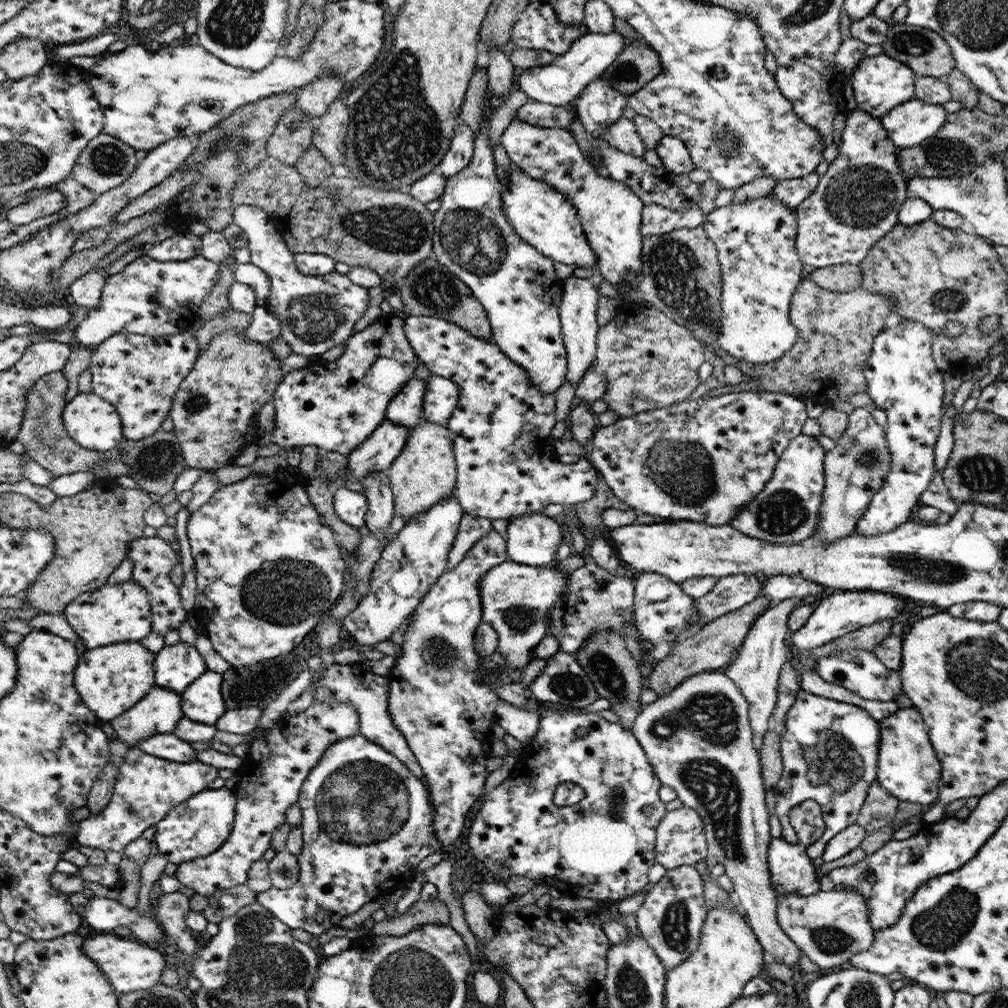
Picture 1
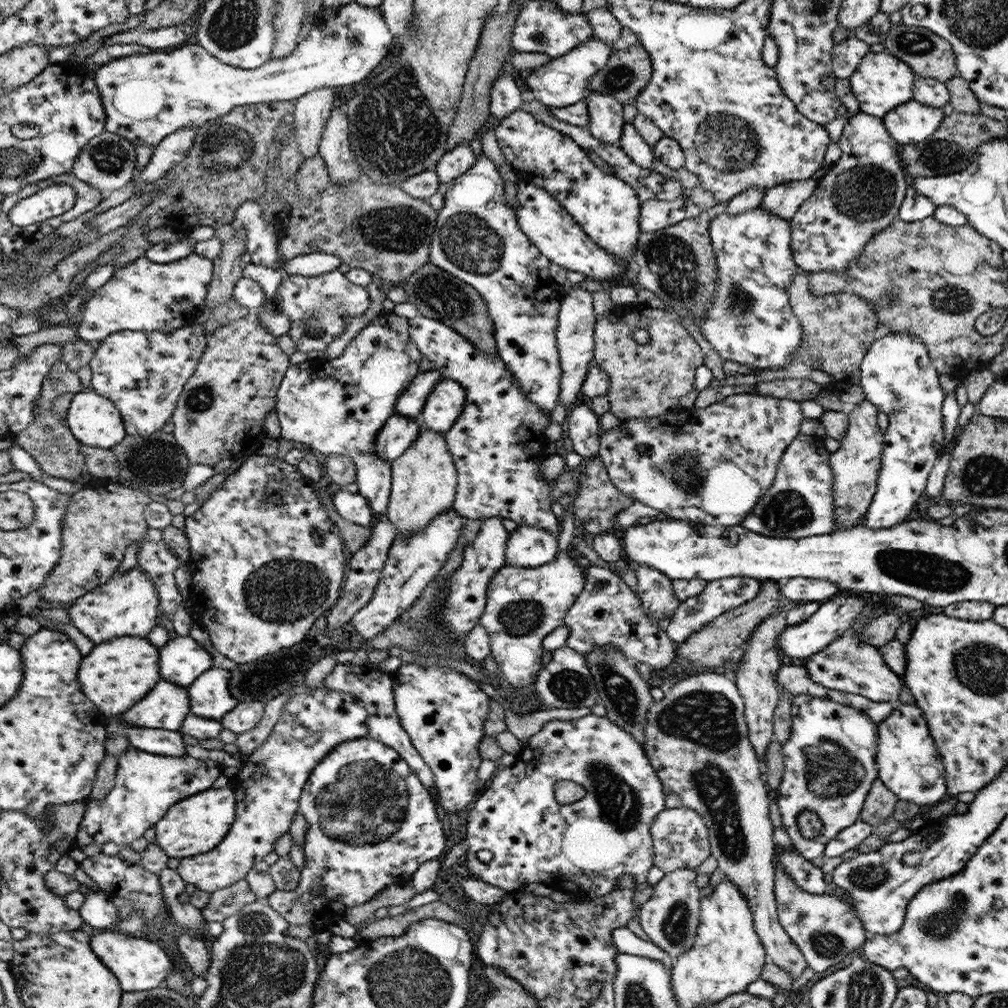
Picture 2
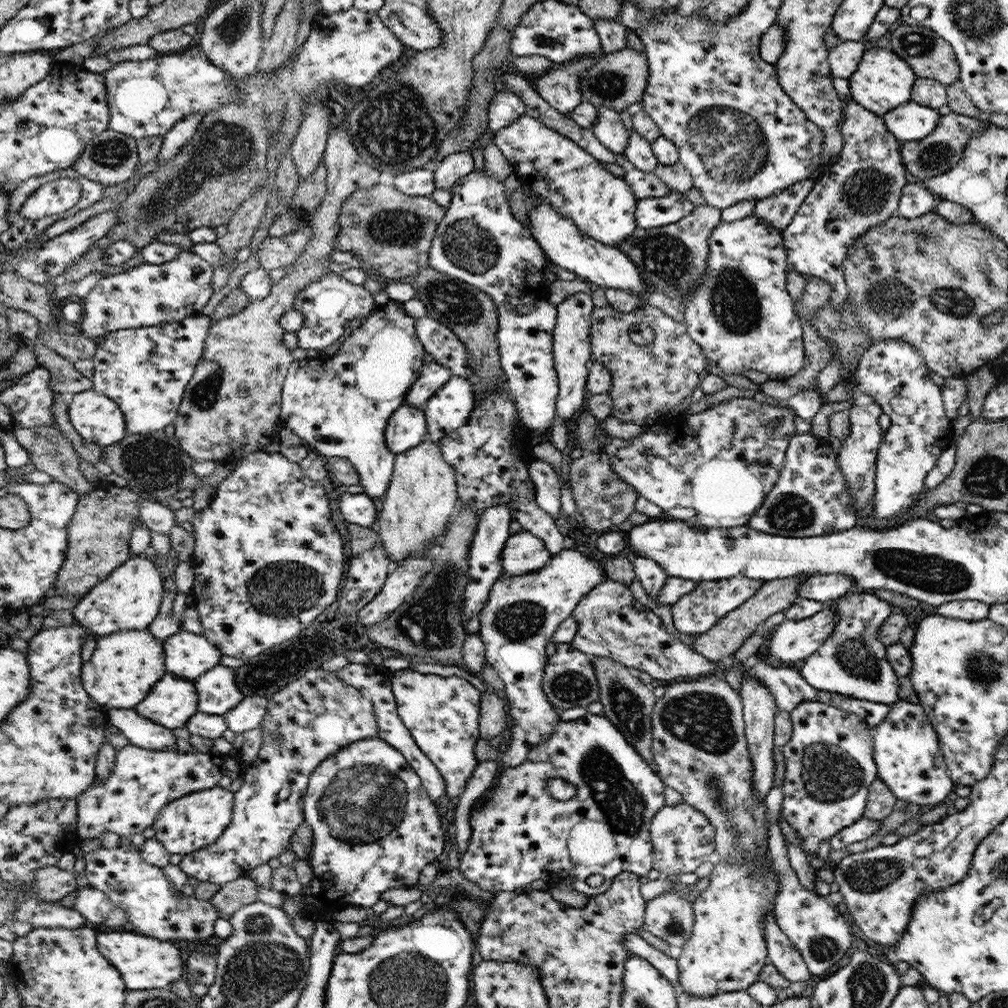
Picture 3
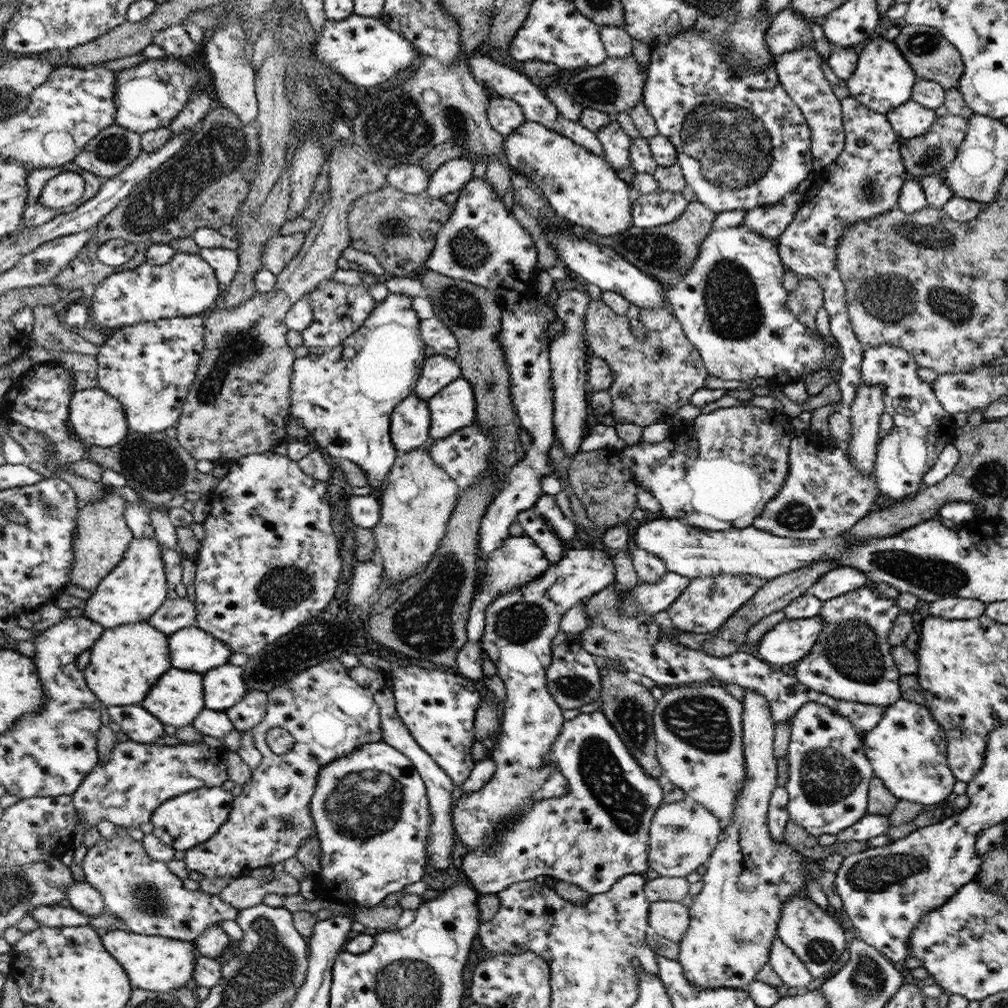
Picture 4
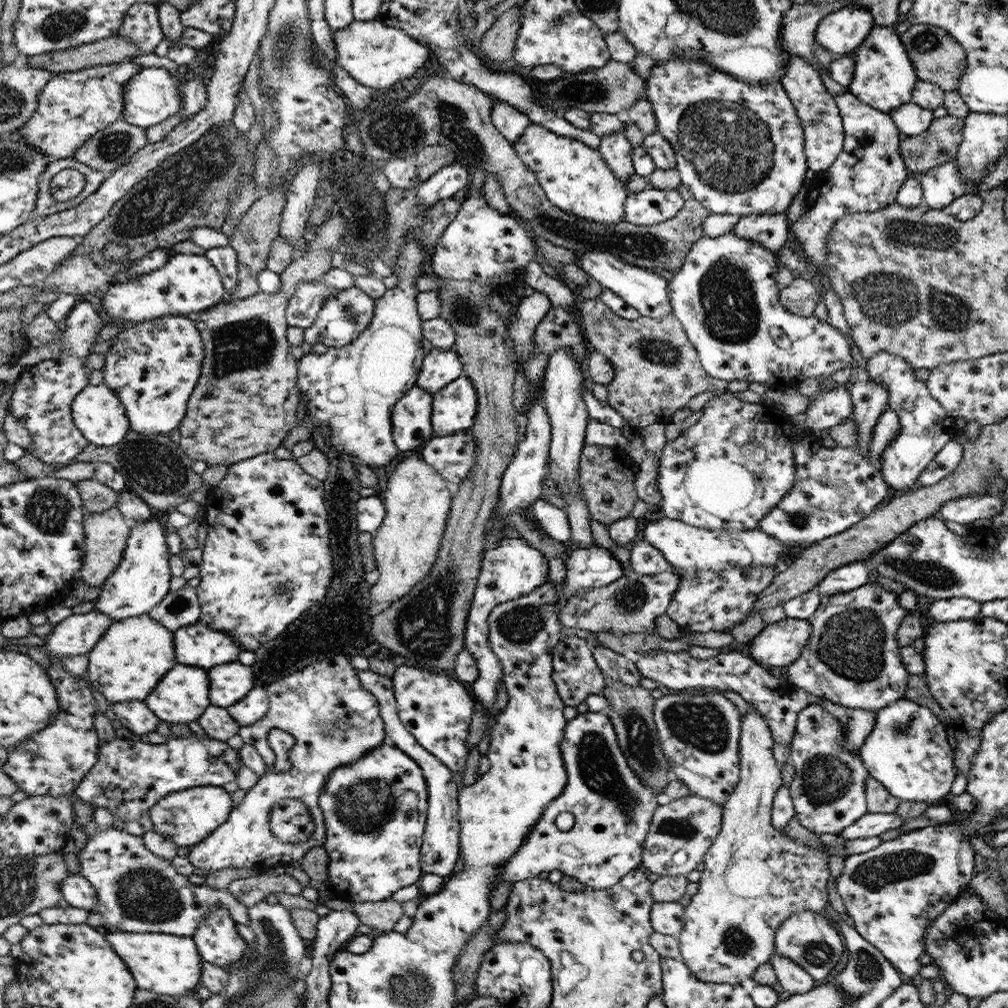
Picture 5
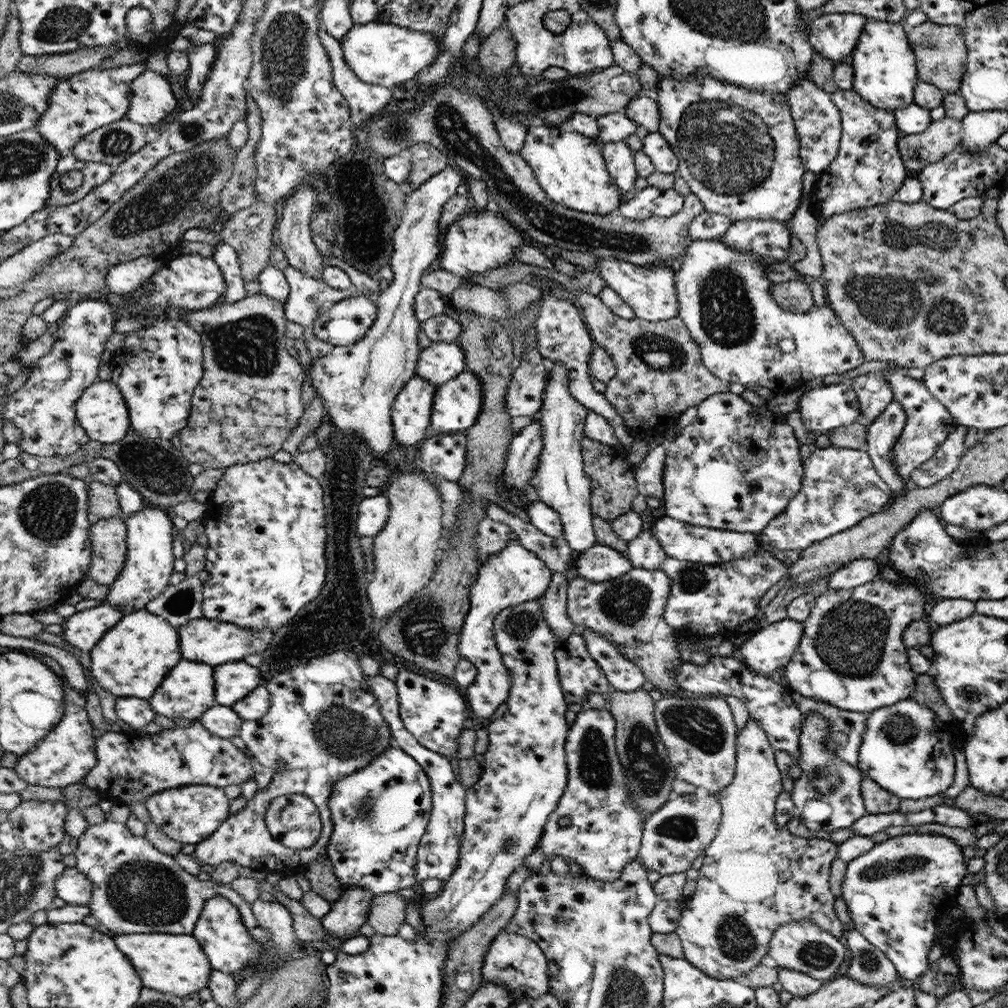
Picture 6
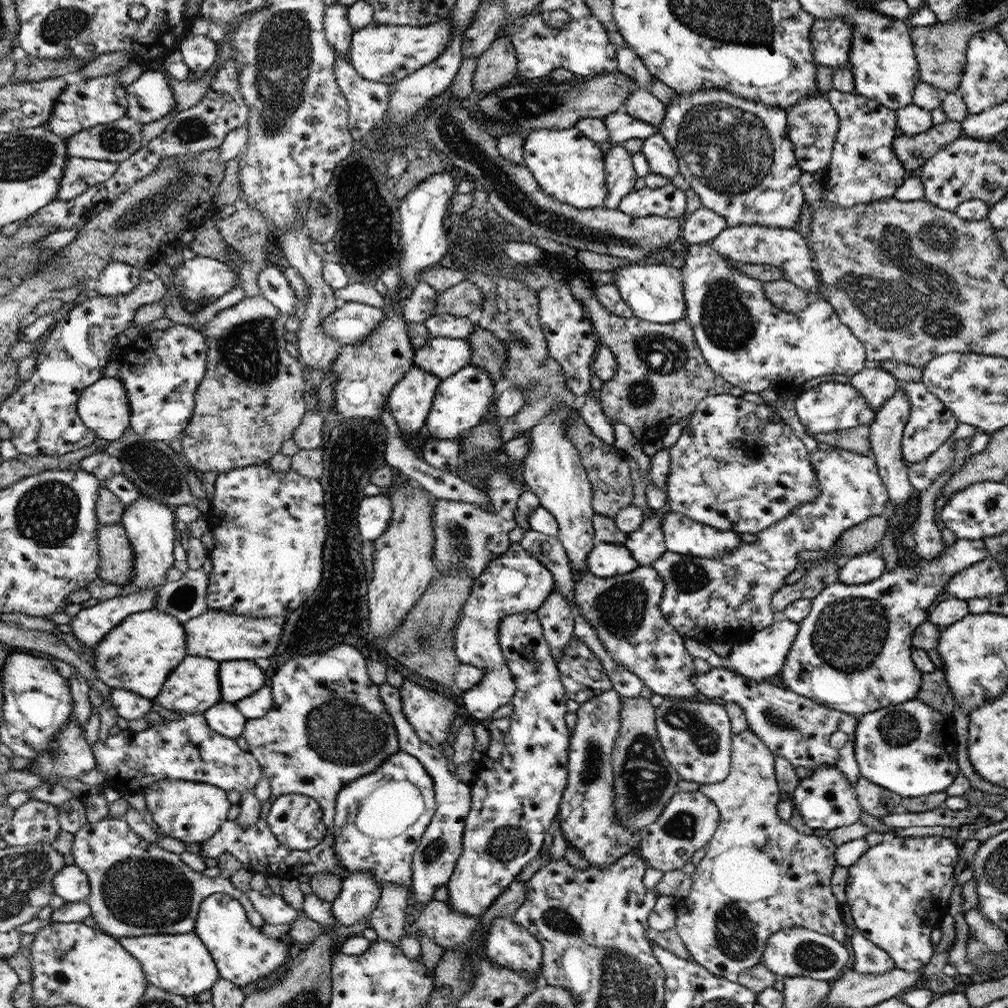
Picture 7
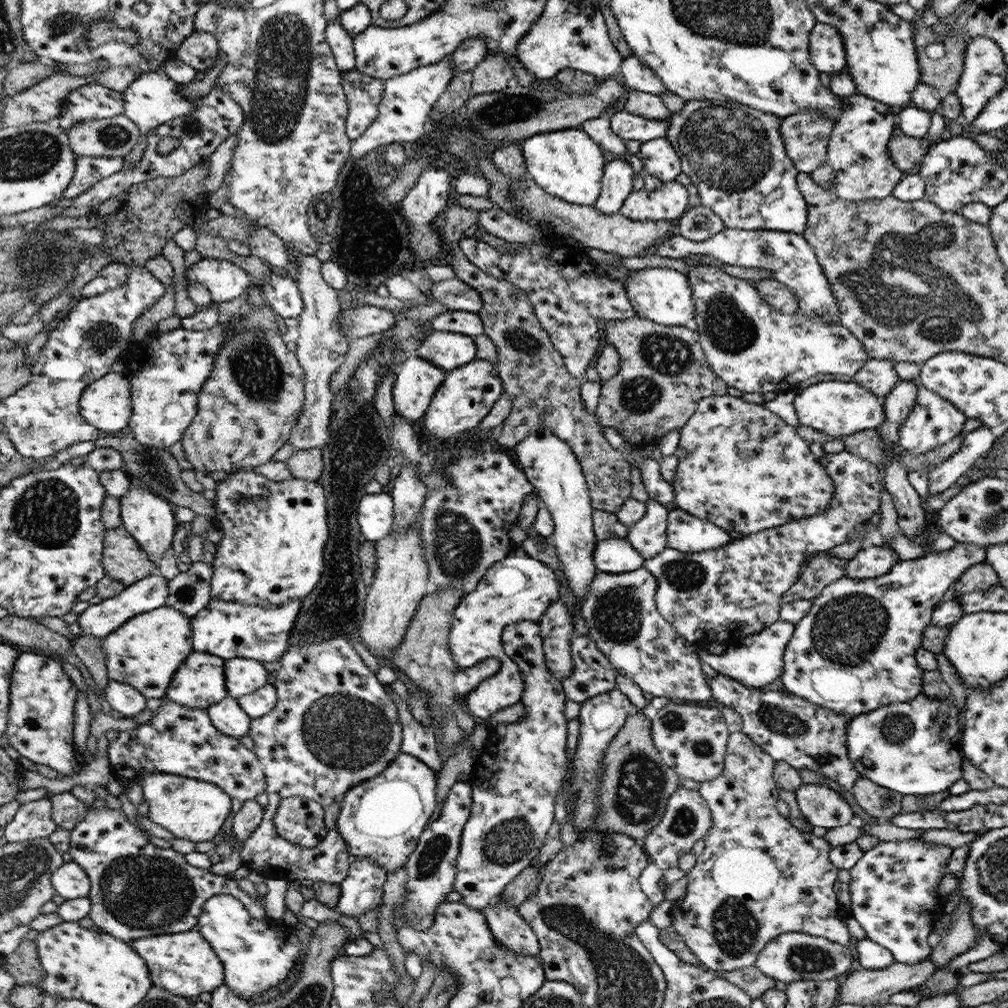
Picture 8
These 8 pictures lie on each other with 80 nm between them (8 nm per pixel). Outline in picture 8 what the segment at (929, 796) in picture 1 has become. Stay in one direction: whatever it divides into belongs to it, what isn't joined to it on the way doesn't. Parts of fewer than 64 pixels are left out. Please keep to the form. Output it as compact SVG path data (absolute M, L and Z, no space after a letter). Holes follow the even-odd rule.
M922 692L908 702L892 703L864 714L851 716L847 732L848 756L860 777L868 778L874 784L901 795L936 794L949 790L954 782L962 778L960 719L953 700L954 698L950 696L945 700L928 698Z

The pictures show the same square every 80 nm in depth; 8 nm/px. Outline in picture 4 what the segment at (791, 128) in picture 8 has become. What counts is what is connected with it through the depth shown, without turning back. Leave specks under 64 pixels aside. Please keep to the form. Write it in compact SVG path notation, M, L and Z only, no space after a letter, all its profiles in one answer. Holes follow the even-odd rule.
M803 46L778 57L774 66L779 76L779 83L802 111L810 127L813 170L824 170L831 165L845 147L841 101L834 95L832 85L826 81L822 73L824 62L826 61L815 48L809 49Z

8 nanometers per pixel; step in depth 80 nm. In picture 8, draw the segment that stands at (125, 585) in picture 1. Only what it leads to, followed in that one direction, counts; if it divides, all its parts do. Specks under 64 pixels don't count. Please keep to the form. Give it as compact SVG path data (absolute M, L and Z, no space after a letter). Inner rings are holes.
M134 480L130 482L128 492L119 499L123 527L138 540L141 548L148 552L148 559L155 562L158 568L158 560L162 560L162 556L170 550L172 540L174 540L176 518L174 518L173 506L170 506L166 500L160 500L160 496L148 491L148 488Z

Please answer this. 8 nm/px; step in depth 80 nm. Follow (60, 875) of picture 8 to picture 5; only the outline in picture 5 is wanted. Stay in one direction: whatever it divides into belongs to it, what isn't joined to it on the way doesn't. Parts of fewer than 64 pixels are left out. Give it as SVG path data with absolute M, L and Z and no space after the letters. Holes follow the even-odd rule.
M69 873L67 878L60 884L63 899L70 907L82 908L92 912L98 896L92 884L81 873Z

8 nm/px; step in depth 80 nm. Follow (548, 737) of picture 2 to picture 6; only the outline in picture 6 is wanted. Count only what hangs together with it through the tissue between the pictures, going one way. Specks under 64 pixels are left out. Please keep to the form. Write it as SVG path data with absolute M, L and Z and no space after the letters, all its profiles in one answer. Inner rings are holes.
M605 696L604 699L606 700L606 705L604 709L592 709L590 705L585 704L582 707L582 710L577 713L577 717L575 718L571 730L568 733L568 738L566 742L566 753L567 753L567 761L568 761L568 770L570 774L570 780L568 781L567 790L563 793L563 798L559 802L556 810L551 814L549 821L547 822L545 829L543 830L542 840L539 842L539 849L536 849L534 853L528 856L527 860L523 862L523 866L520 868L525 867L526 869L531 868L534 874L538 873L542 864L544 864L545 860L552 860L554 856L562 856L566 862L576 862L579 864L583 870L583 874L589 876L590 878L595 878L596 881L602 882L612 882L616 880L620 873L623 872L625 868L627 868L627 864L636 860L639 856L639 850L642 848L642 836L644 832L644 825L646 824L645 820L647 819L644 814L641 813L640 809L637 809L633 802L631 801L631 790L629 789L627 783L627 773L623 769L623 763L620 762L619 753L615 747L615 737L616 737L616 718L614 714L608 706L608 696ZM561 816L570 816L572 819L570 825L566 825L566 827L560 827L558 825L558 819Z

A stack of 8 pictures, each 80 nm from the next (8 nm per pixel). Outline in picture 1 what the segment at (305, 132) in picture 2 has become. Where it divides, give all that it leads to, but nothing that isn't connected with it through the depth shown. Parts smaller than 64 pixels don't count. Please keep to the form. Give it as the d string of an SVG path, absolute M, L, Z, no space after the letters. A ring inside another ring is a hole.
M324 76L308 83L299 90L295 106L302 109L315 120L327 111L328 105L346 92L346 84L340 78Z

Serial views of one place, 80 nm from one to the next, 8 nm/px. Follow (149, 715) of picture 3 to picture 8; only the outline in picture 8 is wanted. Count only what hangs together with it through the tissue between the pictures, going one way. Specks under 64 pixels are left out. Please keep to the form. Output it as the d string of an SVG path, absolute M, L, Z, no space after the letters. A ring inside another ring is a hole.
M193 650L192 658L184 663L184 670L176 674L172 694L165 694L172 702L184 706L208 708L223 701L229 694L224 658L204 651Z

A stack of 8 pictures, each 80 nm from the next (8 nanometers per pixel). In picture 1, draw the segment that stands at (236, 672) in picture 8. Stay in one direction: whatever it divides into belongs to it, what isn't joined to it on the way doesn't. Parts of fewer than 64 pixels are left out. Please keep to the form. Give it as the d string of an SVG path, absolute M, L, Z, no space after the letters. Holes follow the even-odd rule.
M207 671L181 694L183 716L212 726L227 711L222 697L222 673Z

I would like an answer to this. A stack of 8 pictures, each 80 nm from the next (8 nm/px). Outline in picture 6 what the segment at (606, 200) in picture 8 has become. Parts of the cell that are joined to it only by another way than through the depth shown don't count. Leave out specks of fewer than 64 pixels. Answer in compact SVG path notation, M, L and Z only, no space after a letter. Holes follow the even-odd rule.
M627 141L603 143L603 155L607 159L607 169L621 194L633 190L634 181L638 177L635 169L634 151L628 147Z

